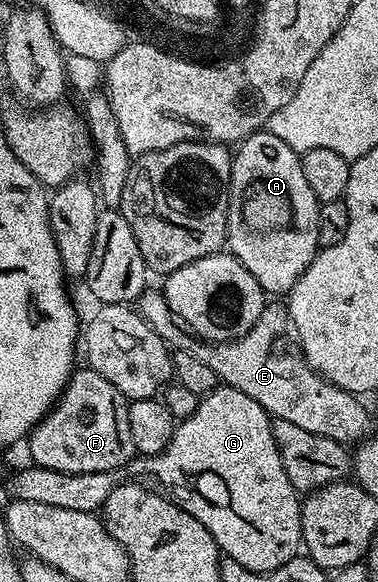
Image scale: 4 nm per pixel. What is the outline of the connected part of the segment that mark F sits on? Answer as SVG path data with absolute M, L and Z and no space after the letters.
M90 368L76 369L72 373L71 381L63 389L63 396L55 403L50 414L31 431L30 461L37 466L51 468L53 472L66 474L80 474L81 472L105 472L106 470L118 471L119 466L126 467L131 459L136 457L133 448L133 436L129 436L129 400L105 376L101 376Z

